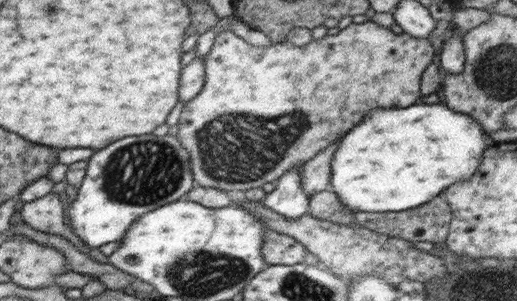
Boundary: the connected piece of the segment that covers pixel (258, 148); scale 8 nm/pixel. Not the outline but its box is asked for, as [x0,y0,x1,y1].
[177,21,439,194]

